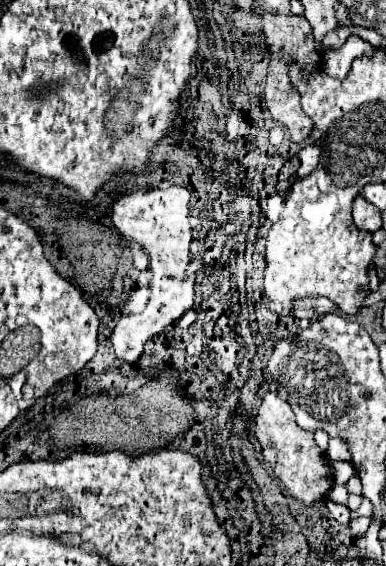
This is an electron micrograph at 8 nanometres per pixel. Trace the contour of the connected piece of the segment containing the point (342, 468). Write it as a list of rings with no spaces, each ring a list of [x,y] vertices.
[[[335,462],[333,470],[335,470],[335,484],[345,484],[355,472],[353,466],[347,464],[347,462]]]

